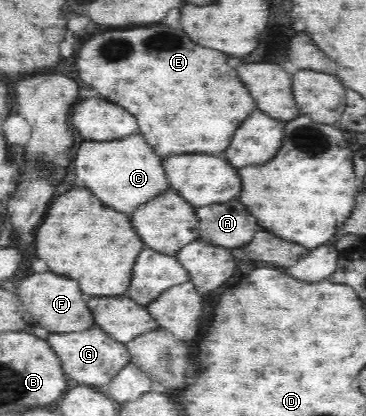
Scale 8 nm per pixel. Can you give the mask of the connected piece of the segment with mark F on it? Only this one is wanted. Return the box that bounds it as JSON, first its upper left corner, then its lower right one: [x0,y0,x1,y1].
[17,273,95,332]

